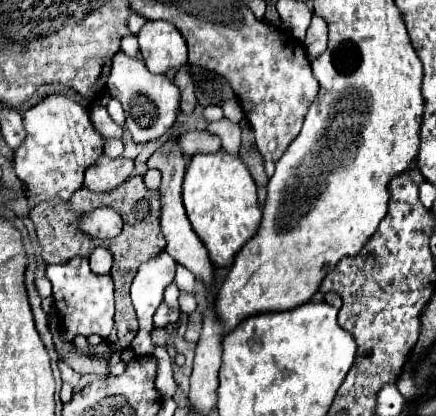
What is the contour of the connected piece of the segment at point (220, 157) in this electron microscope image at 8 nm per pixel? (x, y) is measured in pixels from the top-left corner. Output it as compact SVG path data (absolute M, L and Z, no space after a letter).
M225 150L215 154L195 154L191 158L183 182L183 204L195 234L205 244L209 260L217 268L231 266L237 250L257 234L261 224L257 184L245 164Z

